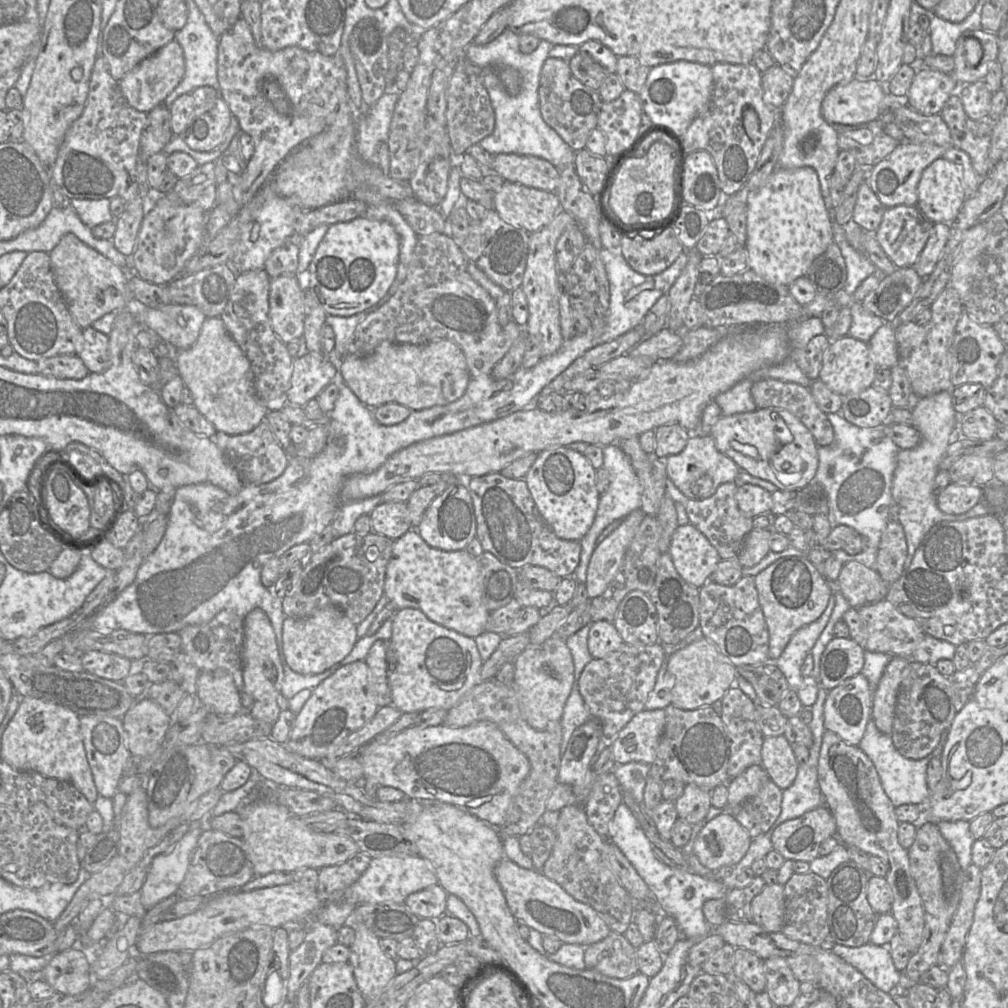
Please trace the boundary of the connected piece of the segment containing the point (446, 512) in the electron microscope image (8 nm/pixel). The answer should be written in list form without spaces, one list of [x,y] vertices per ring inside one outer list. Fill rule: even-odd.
[[[456,479],[438,495],[426,509],[416,529],[421,538],[431,547],[443,551],[464,550],[476,537],[477,523],[472,498],[466,479]]]

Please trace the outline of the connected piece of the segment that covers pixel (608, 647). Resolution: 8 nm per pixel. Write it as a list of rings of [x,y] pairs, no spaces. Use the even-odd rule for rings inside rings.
[[[605,620],[590,623],[588,651],[594,659],[601,659],[618,650],[624,643],[612,622]]]

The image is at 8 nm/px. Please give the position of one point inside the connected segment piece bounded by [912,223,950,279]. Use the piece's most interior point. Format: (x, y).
(924, 266)

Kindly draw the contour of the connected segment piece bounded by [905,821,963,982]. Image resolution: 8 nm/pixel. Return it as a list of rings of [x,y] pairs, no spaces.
[[[931,821],[918,827],[908,853],[911,873],[925,912],[925,929],[922,943],[910,958],[905,973],[914,982],[920,982],[924,972],[938,965],[941,946],[961,900],[963,869],[955,851],[940,833],[938,825]]]

